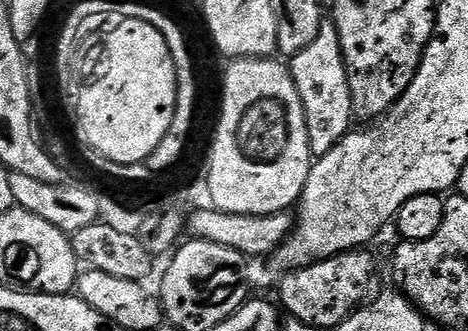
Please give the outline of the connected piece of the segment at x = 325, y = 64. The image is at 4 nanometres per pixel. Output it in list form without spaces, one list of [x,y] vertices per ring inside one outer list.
[[[323,22],[316,41],[312,41],[308,49],[293,56],[288,66],[292,81],[296,85],[296,93],[300,93],[300,101],[304,105],[311,156],[332,153],[332,149],[336,149],[341,139],[350,134],[352,124],[355,122],[344,53],[340,49],[340,37],[336,33],[333,22]]]

